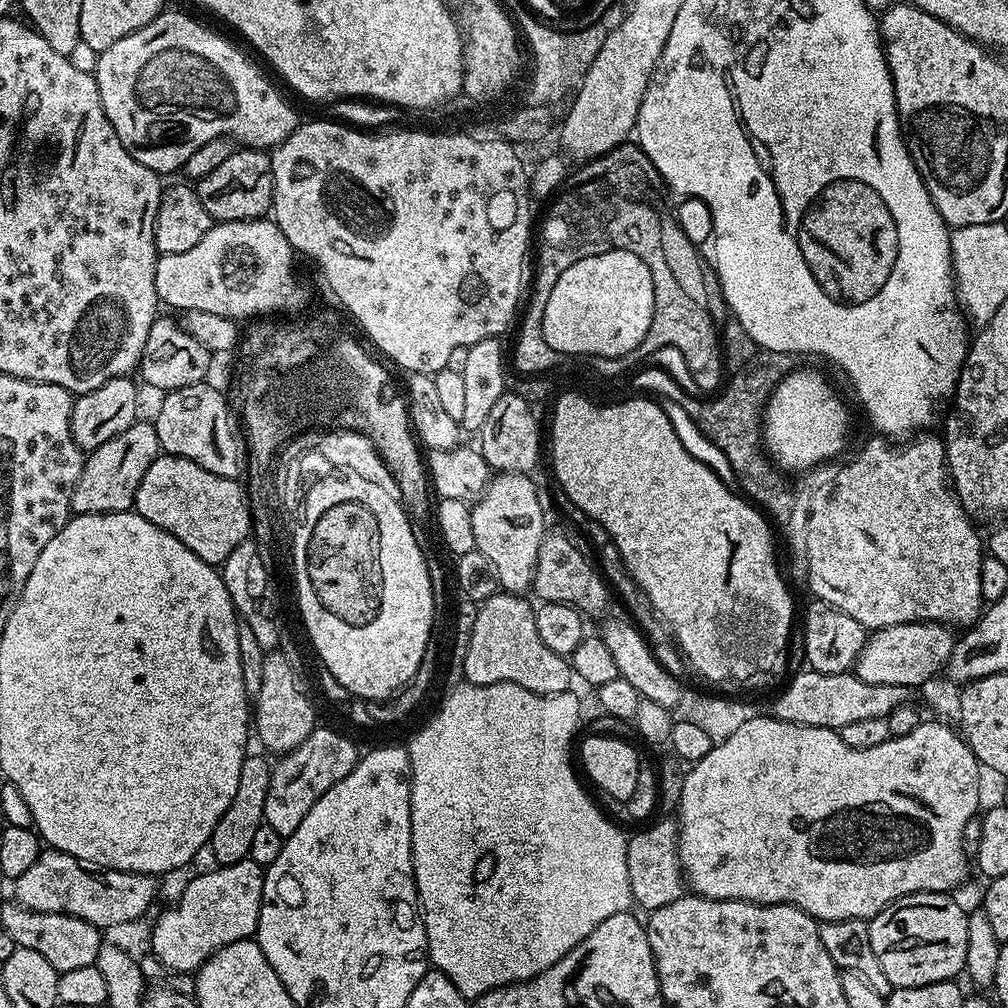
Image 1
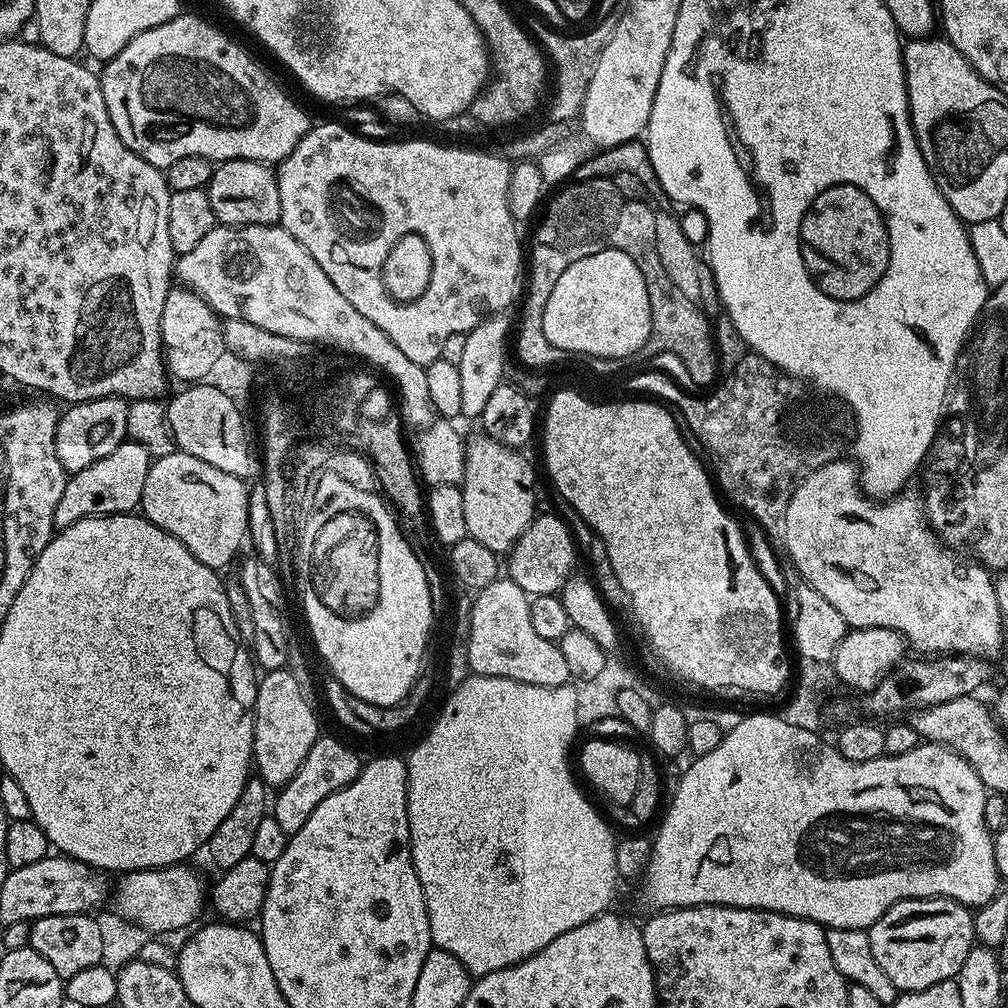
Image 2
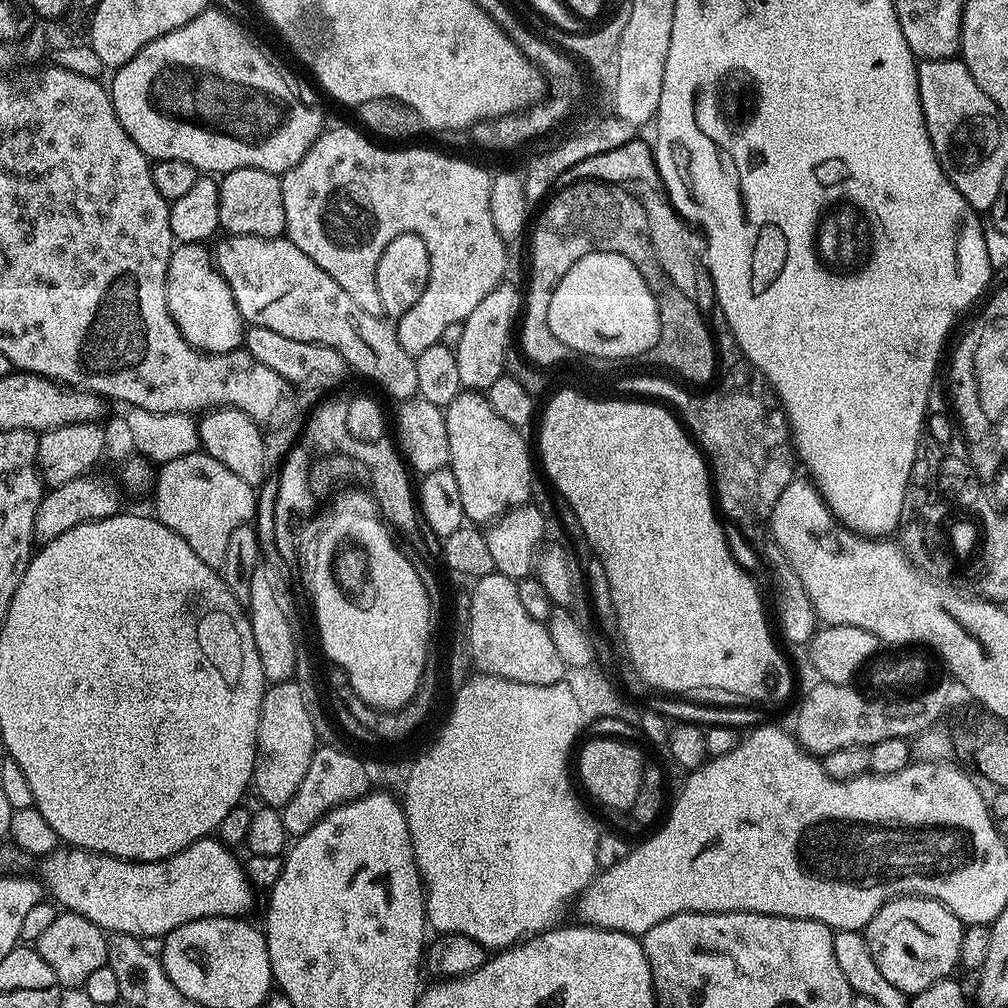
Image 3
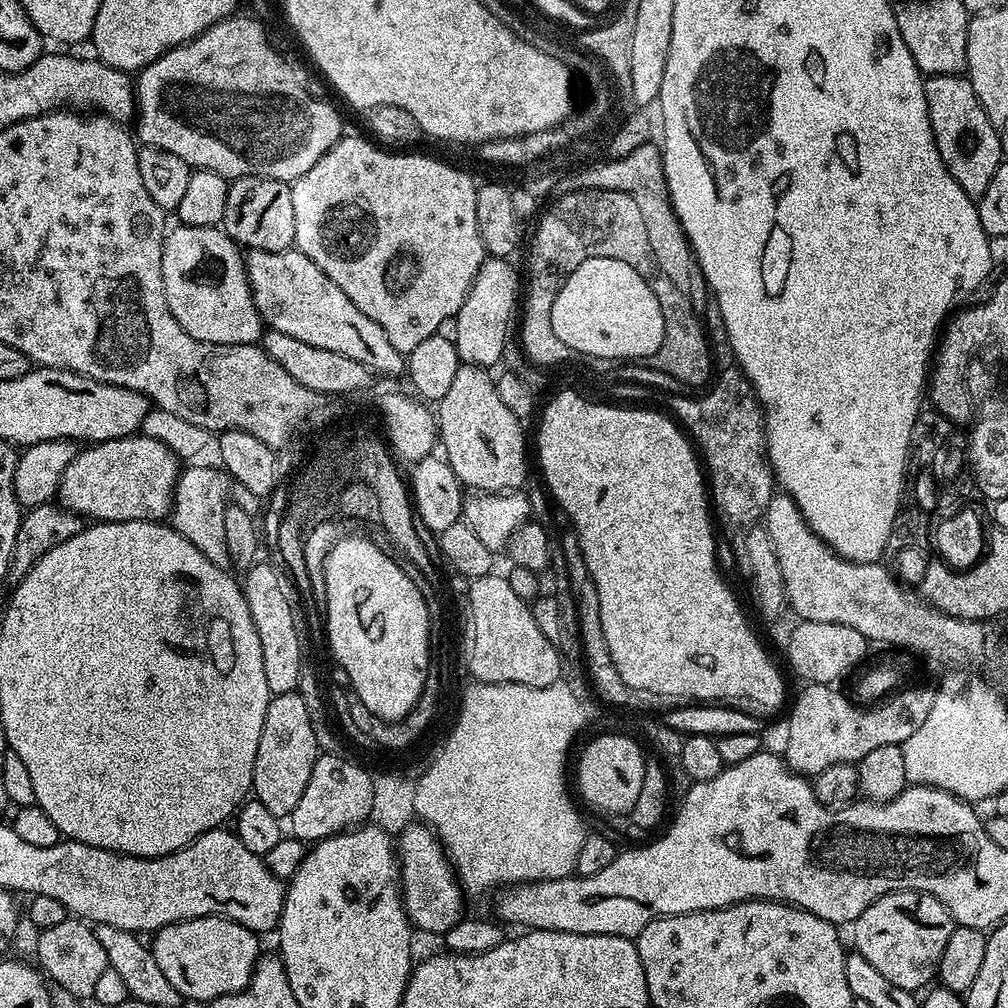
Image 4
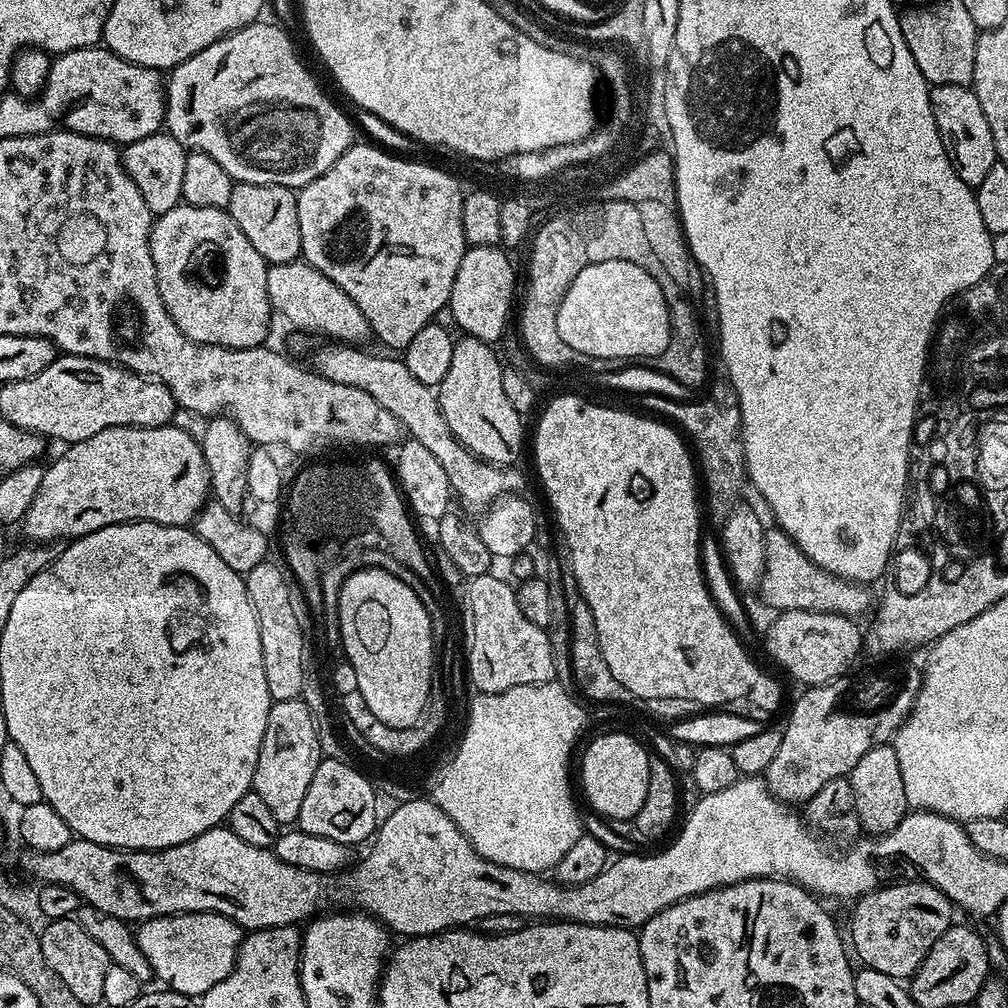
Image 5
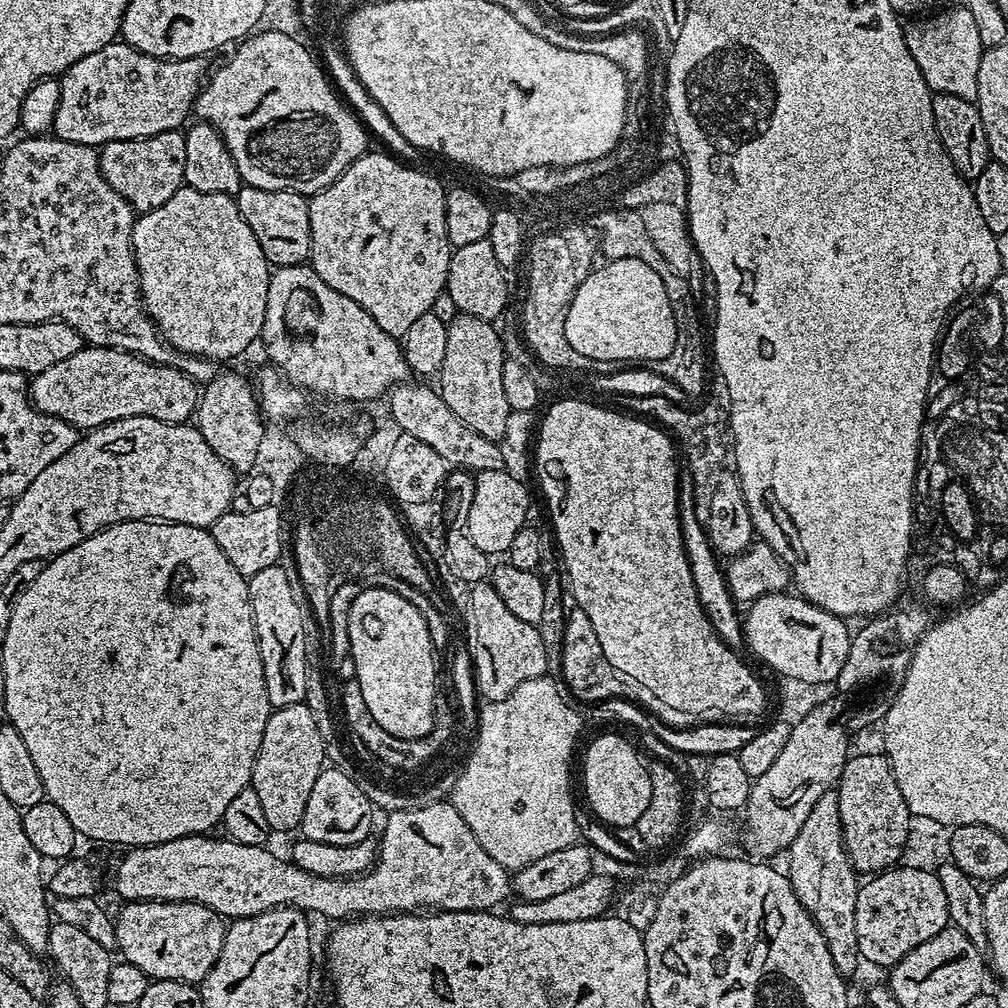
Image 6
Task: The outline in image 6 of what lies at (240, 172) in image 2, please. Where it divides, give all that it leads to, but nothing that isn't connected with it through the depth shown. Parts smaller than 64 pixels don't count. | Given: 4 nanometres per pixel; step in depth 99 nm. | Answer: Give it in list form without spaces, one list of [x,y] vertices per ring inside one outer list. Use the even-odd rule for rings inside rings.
[[[244,186],[234,199],[246,226],[254,230],[254,238],[258,238],[258,246],[262,246],[262,254],[266,254],[269,265],[285,268],[291,264],[305,263],[311,257],[309,197],[300,192]]]

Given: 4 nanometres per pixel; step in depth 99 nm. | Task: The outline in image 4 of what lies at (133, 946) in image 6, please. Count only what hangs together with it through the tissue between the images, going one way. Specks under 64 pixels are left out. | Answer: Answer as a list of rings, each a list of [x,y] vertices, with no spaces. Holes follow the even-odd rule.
[[[199,916],[193,920],[179,920],[176,924],[166,925],[151,937],[150,947],[162,974],[174,990],[180,992],[181,997],[188,999],[189,996],[192,1000],[207,1002],[215,1000],[217,996],[229,996],[248,987],[256,961],[262,955],[260,940],[257,933],[224,916]]]

